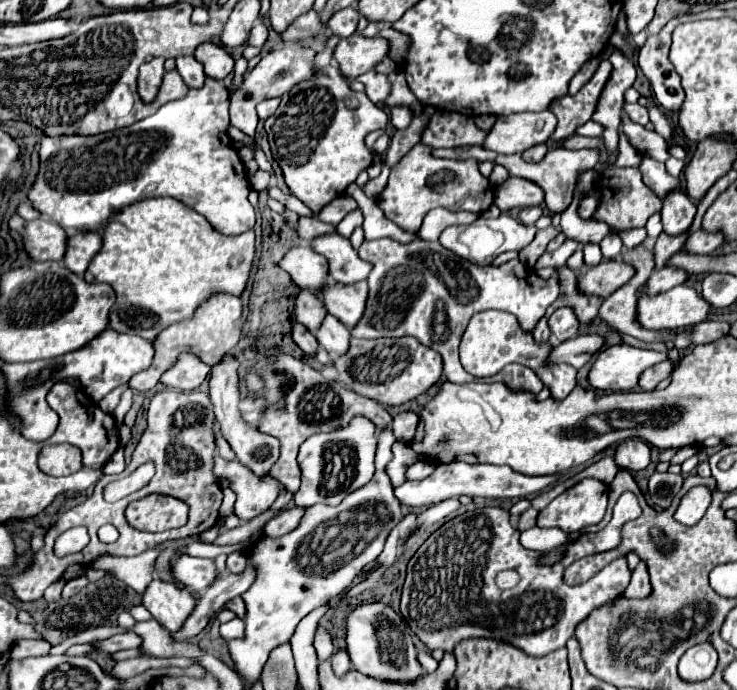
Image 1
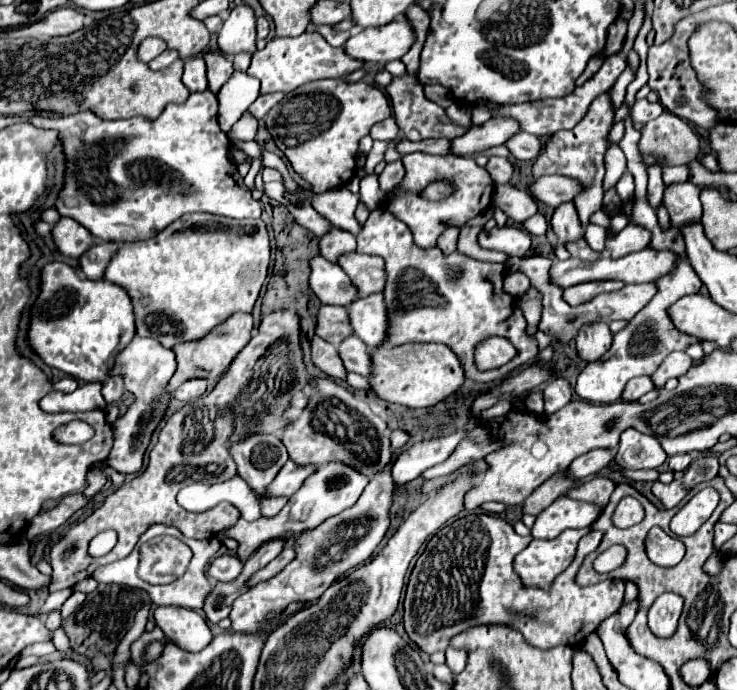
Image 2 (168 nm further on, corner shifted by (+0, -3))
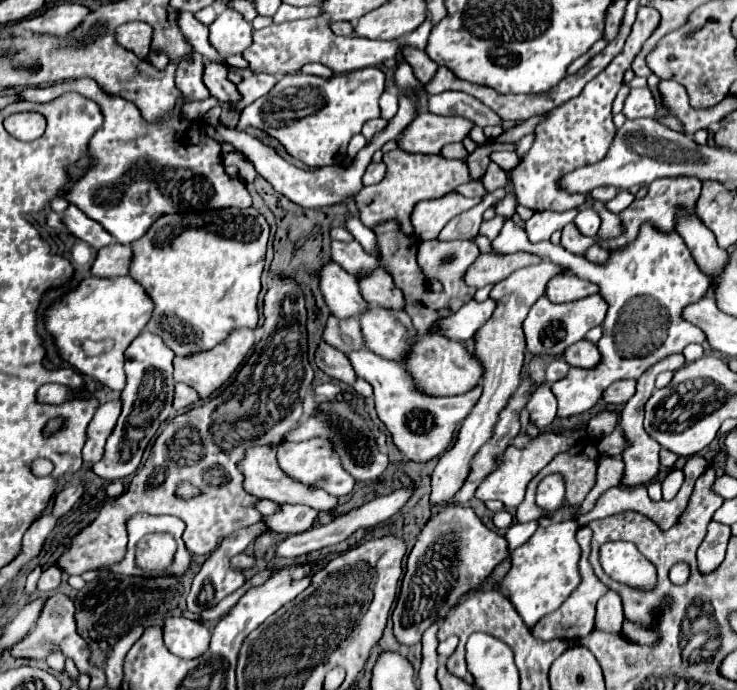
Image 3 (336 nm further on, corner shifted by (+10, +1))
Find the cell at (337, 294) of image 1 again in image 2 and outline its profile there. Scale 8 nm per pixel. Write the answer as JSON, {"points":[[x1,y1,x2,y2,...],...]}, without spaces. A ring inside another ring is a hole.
{"points":[[379,292,355,300,355,304,347,306,347,314,351,320,353,332,369,346,381,346,387,338,387,312,383,304,383,296]]}

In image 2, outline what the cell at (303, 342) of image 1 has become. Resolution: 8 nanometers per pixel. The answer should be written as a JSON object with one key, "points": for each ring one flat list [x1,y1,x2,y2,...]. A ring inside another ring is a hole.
{"points":[[319,336,311,338,311,360,327,376,333,376,339,380,345,378,345,368,343,368,339,354,337,354,337,348]]}

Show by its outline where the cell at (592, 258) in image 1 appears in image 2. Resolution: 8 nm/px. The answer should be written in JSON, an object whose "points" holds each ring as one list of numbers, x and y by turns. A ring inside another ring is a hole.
{"points":[[589,224,585,228,585,240,591,246,591,250,595,250,595,252,603,252,605,250,605,234,607,234,607,230,597,226,597,224]]}

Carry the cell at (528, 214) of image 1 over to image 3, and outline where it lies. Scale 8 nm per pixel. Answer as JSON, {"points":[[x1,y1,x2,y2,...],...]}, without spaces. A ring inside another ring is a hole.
{"points":[[467,182,467,184,461,184,455,188,455,192,463,194,463,196,485,196,487,190,481,182]]}

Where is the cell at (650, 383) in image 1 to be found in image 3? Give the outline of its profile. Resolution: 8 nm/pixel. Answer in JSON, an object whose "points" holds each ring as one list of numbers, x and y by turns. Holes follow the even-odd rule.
{"points":[[621,380,603,392,605,404,625,404,635,392,635,380]]}

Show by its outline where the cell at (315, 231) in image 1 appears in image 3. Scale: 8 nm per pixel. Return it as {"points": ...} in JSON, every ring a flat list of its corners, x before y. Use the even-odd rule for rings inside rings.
{"points":[[333,242,331,256,333,256,333,262,337,262,339,266,343,266,347,272,355,276,369,274,379,266,377,258,367,254,357,242]]}

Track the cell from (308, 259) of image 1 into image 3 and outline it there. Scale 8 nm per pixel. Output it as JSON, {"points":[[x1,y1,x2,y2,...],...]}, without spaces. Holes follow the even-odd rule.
{"points":[[335,262,323,266,319,286,329,310,337,318,359,318,369,308,369,302,361,296,359,280]]}

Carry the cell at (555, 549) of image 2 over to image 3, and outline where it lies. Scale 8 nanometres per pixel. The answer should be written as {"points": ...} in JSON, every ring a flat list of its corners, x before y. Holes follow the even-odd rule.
{"points":[[575,520,551,524,547,528,537,528,537,532,511,554,513,566,505,576,507,590,503,592,509,594,511,604,517,608,519,616,529,628,533,628,537,620,541,620,545,614,555,612,581,584,579,574,581,548,575,538,577,530,579,522]]}

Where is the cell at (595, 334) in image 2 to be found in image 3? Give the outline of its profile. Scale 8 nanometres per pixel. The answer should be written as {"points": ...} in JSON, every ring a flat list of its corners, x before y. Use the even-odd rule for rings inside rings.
{"points":[[581,340,565,350,565,360,577,368,593,368,601,362,601,354,593,342]]}

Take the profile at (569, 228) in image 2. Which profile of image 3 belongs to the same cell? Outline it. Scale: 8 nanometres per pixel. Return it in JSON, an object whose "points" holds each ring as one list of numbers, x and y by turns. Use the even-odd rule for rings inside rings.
{"points":[[567,224,563,228,563,236,561,236,561,244,565,246,565,250,577,254,577,256,585,256,587,248,595,244,595,238,587,238,581,236,581,232,577,232,577,228,573,224]]}

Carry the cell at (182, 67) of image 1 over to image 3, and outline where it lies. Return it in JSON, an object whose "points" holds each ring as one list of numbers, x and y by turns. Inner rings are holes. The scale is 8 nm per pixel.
{"points":[[191,52,179,62,175,82,187,100,205,100,211,96,203,84,203,56,199,52]]}

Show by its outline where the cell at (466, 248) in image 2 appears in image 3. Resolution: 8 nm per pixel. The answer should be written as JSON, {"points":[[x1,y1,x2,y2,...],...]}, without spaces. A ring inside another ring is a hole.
{"points":[[495,190,491,194,487,194,483,198,481,204,477,204,475,208,455,216,441,232,439,232,439,240,471,240,479,234,479,226,481,226,481,220,483,220,483,212,493,204,493,202,498,202,505,196,503,190]]}

